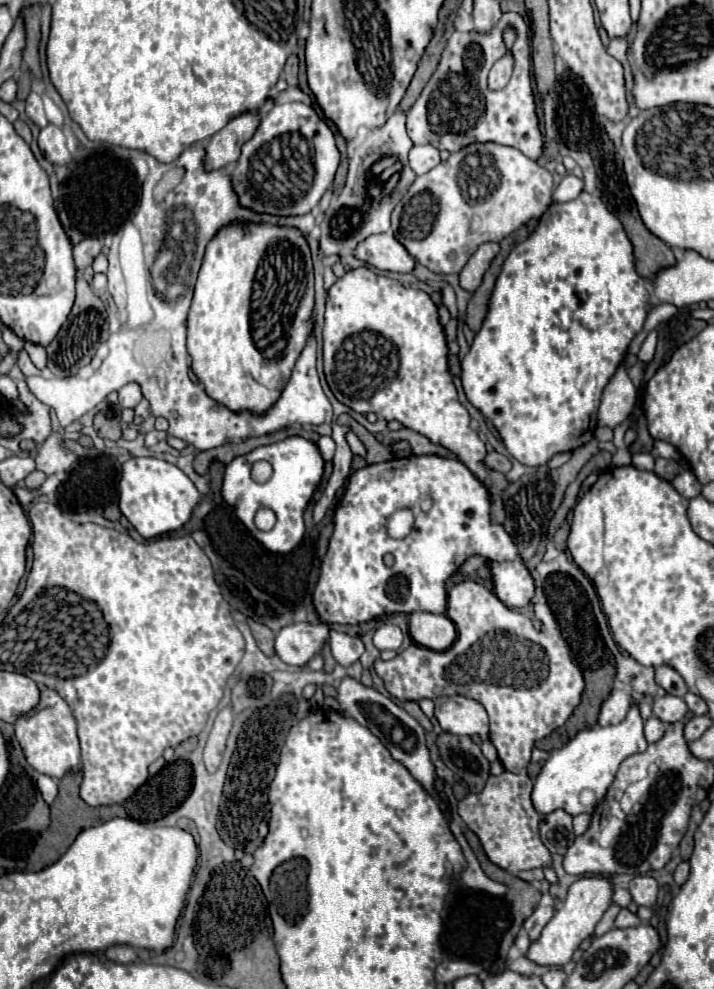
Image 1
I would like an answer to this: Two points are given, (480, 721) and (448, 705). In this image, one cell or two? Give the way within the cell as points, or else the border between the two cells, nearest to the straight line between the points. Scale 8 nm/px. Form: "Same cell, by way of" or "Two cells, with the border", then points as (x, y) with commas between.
Same cell, by way of (464, 712)

